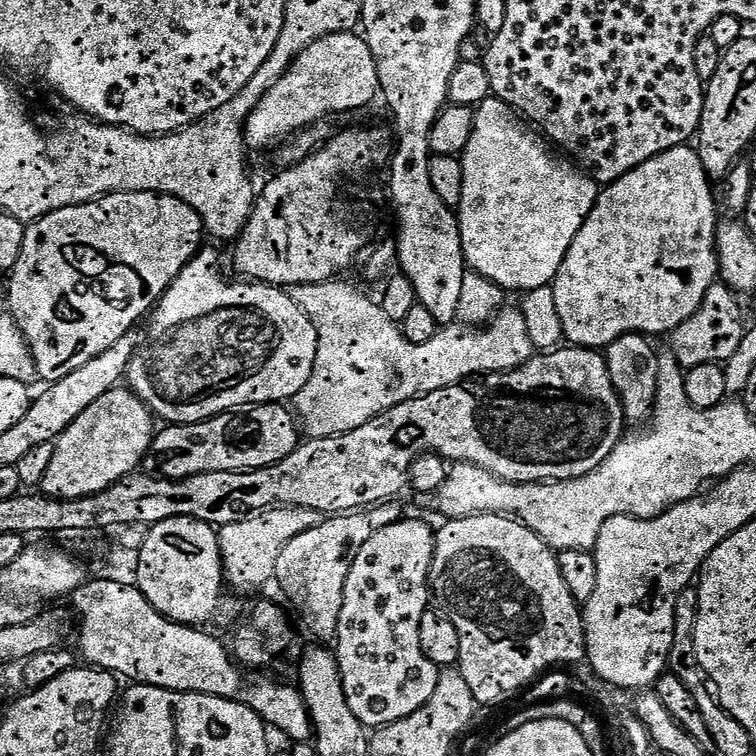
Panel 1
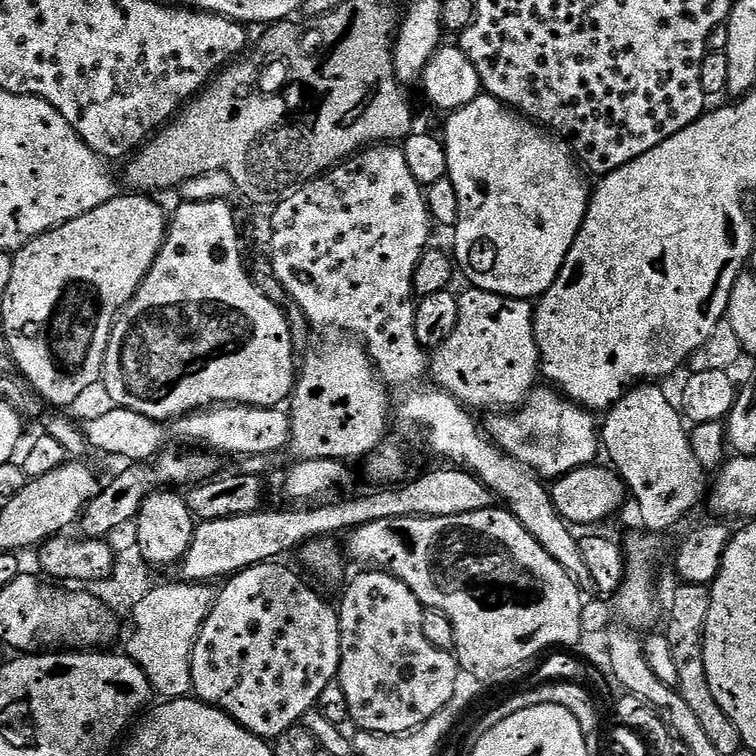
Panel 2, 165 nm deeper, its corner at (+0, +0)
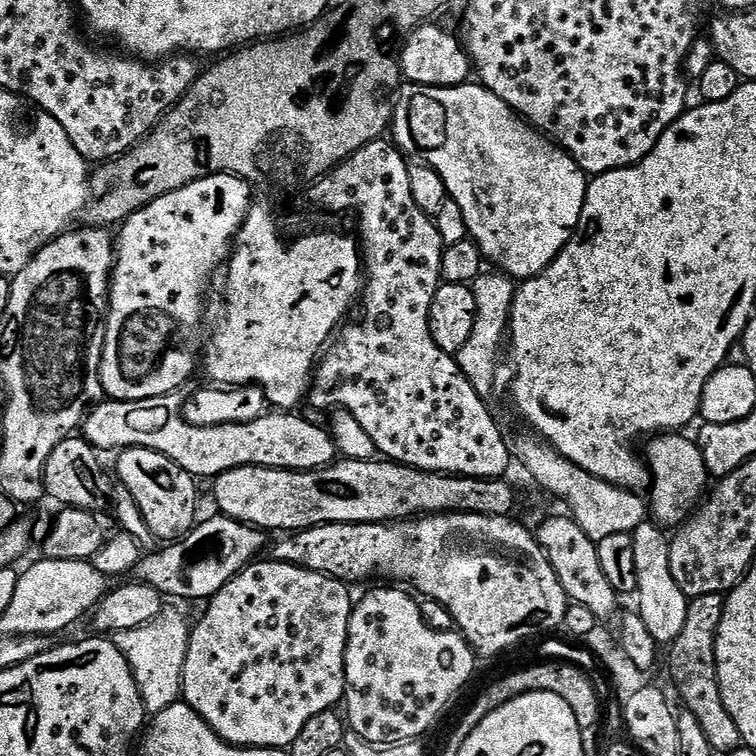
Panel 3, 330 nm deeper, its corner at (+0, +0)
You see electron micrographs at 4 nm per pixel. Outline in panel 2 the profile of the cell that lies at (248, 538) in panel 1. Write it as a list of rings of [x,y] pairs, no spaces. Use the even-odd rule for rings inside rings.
[[[180,582],[177,588],[152,586],[138,606],[130,609],[136,629],[126,654],[146,674],[157,697],[183,700],[193,695],[192,651],[216,601],[217,589],[208,582]]]

